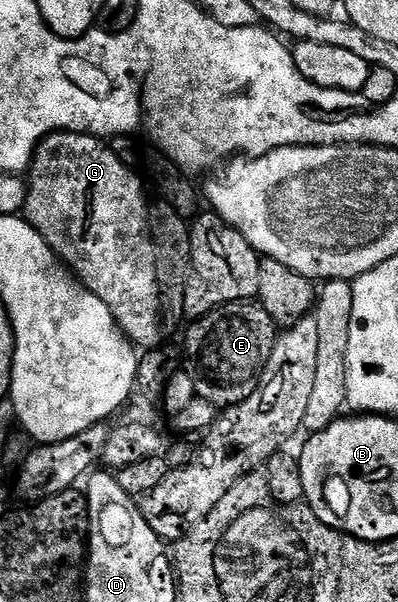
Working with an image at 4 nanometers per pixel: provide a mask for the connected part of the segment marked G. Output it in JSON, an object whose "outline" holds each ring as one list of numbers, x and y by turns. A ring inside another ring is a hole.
{"outline":[[52,132,40,141,34,157,30,159,26,201,21,215,26,223,32,225,42,235,44,242,48,242,54,255,70,269,81,284,92,294,96,294,100,298,100,302,104,302,104,306,108,306,112,318,131,344,142,350,158,350,165,345,162,343,177,330,178,323,182,320,182,292,184,296,184,289,188,284,188,269,191,267,190,233,187,221,179,216,177,210,169,202,163,200,161,195,154,193,153,196,146,189,145,182,136,173,134,168,124,166,124,162,120,162,120,158,116,158,116,154,112,154,109,143,105,139,91,136,85,132]]}

